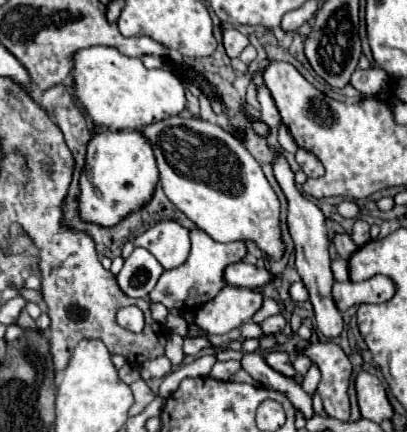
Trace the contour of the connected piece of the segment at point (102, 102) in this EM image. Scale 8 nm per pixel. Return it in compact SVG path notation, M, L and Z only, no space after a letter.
M87 47L73 55L73 99L83 109L83 115L91 119L95 127L103 129L143 129L151 123L179 115L185 109L185 89L181 81L165 69L147 69L141 59L121 55L115 47Z

